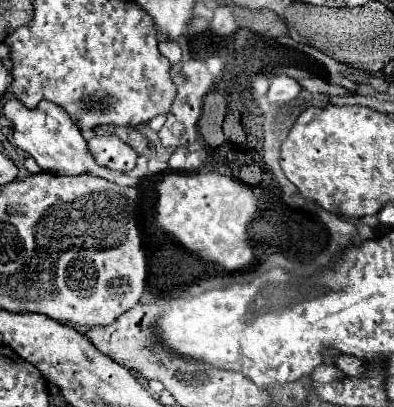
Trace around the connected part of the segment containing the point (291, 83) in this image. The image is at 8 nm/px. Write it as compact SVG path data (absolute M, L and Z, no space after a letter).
M276 75L270 81L268 99L272 103L288 103L288 101L296 99L300 91L302 91L302 85L296 79L292 79L288 75Z

